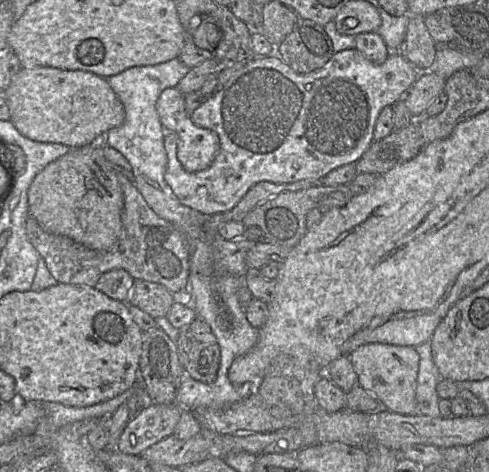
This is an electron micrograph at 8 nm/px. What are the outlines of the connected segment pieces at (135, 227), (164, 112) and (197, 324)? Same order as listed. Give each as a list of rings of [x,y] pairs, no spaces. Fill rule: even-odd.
[[[117,173],[117,178],[124,195],[122,227],[117,243],[110,250],[92,250],[68,237],[46,232],[33,216],[28,216],[26,221],[29,241],[58,283],[95,287],[104,273],[124,269],[135,280],[160,284],[177,297],[188,296],[190,254],[187,236],[159,217],[125,175]]]
[[[176,87],[167,88],[161,93],[156,109],[166,132],[175,132],[177,135],[177,156],[184,170],[187,172],[206,170],[213,163],[219,151],[217,134],[192,122],[191,114],[186,110],[185,95]]]
[[[196,317],[178,331],[175,344],[185,374],[204,384],[213,383],[220,365],[220,348],[210,326]]]

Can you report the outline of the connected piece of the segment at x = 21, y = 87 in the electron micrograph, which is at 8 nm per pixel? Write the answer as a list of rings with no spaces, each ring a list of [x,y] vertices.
[[[22,67],[3,95],[9,106],[10,121],[23,136],[37,142],[64,144],[70,148],[101,144],[106,133],[125,120],[125,108],[108,81],[88,71]]]

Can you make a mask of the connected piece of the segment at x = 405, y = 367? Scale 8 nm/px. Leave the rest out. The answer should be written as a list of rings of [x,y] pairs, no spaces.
[[[368,343],[359,346],[349,358],[358,377],[357,384],[372,394],[382,408],[402,415],[418,414],[416,391],[420,356],[416,347]]]

